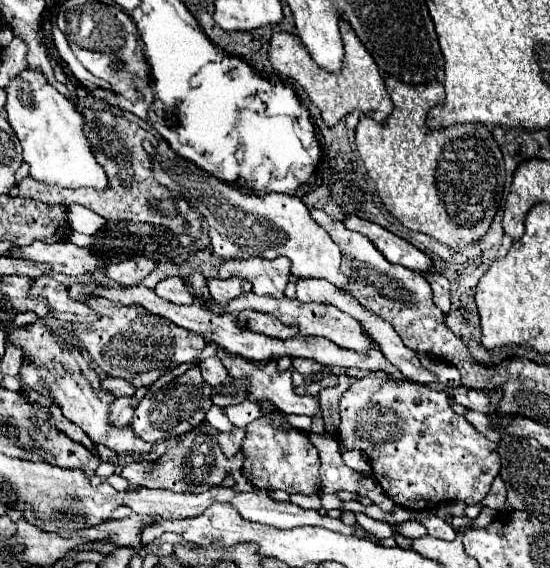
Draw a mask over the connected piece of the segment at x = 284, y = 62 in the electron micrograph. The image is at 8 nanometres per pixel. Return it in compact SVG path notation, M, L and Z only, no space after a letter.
M346 22L340 24L340 30L342 30L342 40L344 40L344 52L346 52L346 60L344 60L340 74L330 74L322 70L320 66L316 66L308 50L304 50L304 44L300 42L300 38L294 34L286 34L286 32L272 34L268 58L278 74L290 78L294 86L302 88L308 94L308 98L320 108L322 120L326 122L328 128L336 126L342 118L346 118L352 112L370 116L376 122L384 122L392 114L394 104L386 92L378 66L374 64L372 56L366 52L366 48L362 46L358 36L352 32L352 28Z

